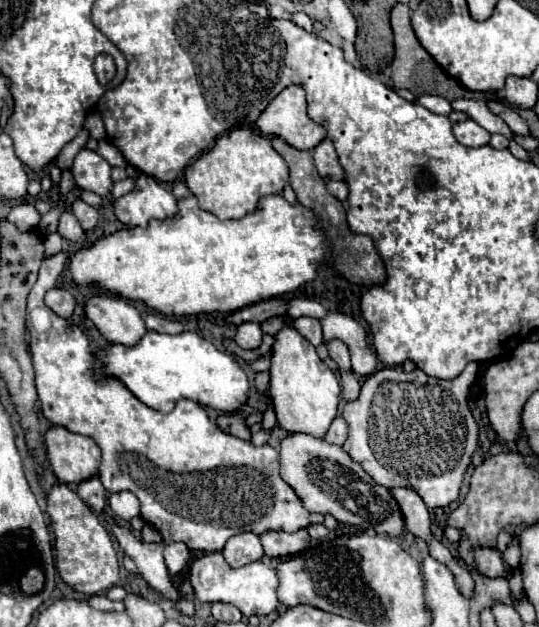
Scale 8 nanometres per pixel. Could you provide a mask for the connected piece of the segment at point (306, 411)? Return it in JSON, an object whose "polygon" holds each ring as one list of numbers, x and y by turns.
{"polygon":[[286,323,274,335,270,361,272,361,270,395,272,395,278,423,288,433,308,433,322,439,338,411,340,381,316,355,314,345,306,337,302,337,290,323]]}

